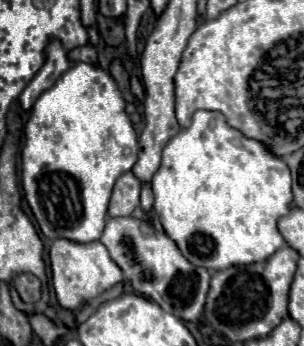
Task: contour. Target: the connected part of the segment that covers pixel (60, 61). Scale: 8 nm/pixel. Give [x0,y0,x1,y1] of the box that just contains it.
[20,40,74,112]

